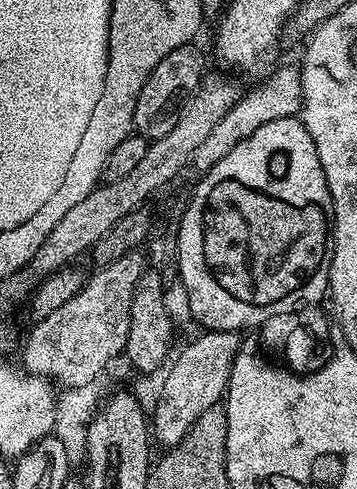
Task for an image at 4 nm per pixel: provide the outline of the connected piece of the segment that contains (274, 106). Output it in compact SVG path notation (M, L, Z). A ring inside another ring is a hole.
M279 67L260 87L253 91L240 94L239 100L221 117L221 122L205 137L205 142L201 144L201 149L197 149L193 160L193 167L199 170L199 173L206 173L211 170L233 145L241 145L245 137L253 137L261 125L269 125L269 121L281 121L282 119L294 119L303 110L303 90L301 89L301 70L295 67Z

